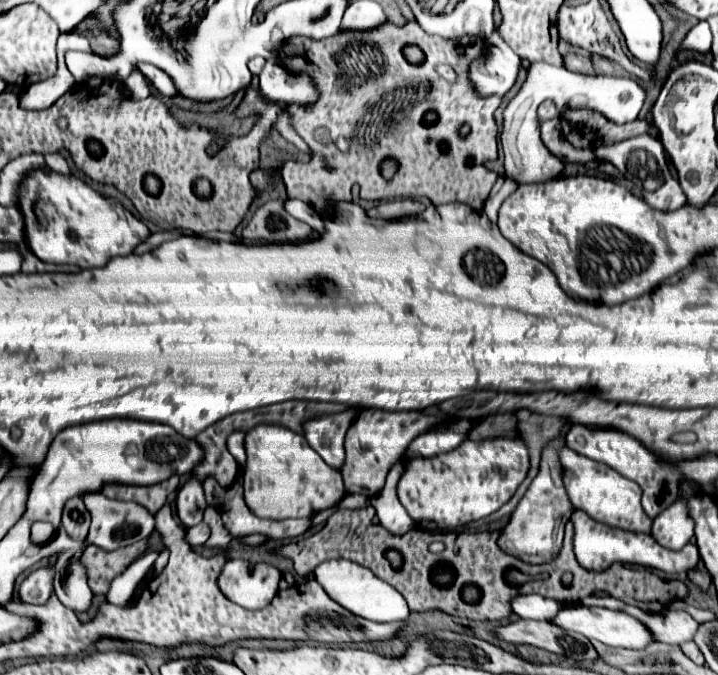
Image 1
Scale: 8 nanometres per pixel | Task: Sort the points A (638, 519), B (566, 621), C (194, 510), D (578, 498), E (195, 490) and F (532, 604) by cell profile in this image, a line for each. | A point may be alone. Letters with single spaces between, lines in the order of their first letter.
A D
B
C E
F

